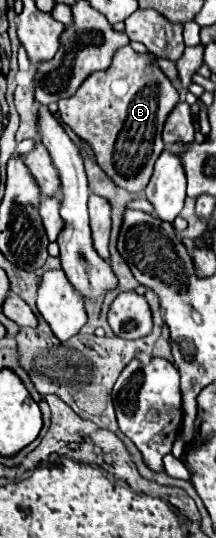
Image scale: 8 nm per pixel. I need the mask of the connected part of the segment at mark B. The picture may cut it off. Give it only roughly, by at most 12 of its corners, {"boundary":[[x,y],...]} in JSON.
{"boundary":[[124,46],[60,120],[98,166],[142,192],[178,90]]}

